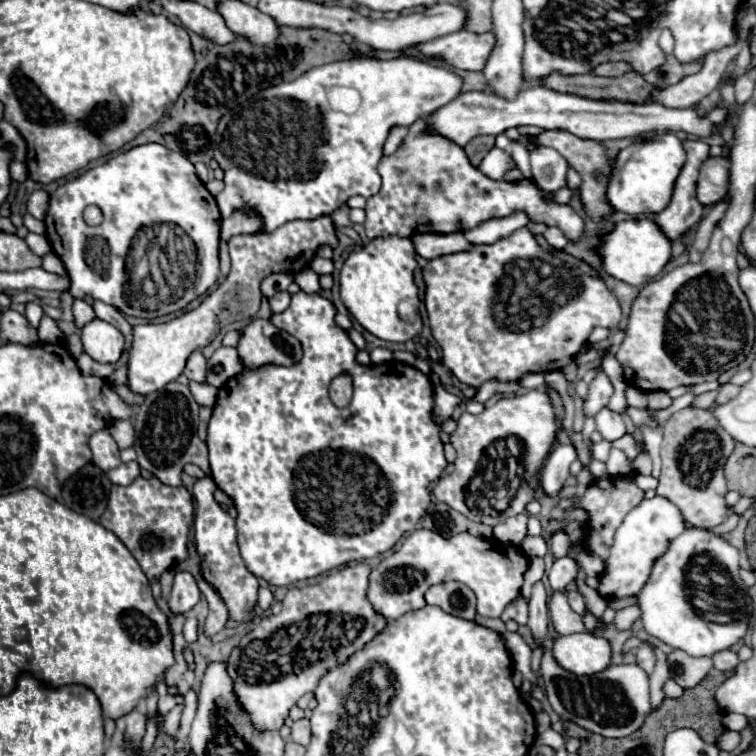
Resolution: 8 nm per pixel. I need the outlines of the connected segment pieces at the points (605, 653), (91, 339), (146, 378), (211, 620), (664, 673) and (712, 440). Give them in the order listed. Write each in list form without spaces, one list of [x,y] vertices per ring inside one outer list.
[[[588,631],[562,635],[554,641],[552,655],[560,667],[574,675],[594,675],[610,665],[610,643]]]
[[[98,317],[88,321],[80,329],[80,337],[82,337],[84,351],[98,363],[116,363],[122,355],[124,349],[122,333],[114,325]]]
[[[320,215],[320,219],[310,221],[296,219],[268,235],[232,237],[228,241],[232,269],[226,281],[220,283],[218,289],[212,291],[200,303],[200,307],[186,311],[184,315],[166,323],[146,323],[134,327],[134,343],[128,361],[130,389],[134,393],[148,395],[152,391],[166,387],[166,383],[178,379],[194,349],[204,349],[210,341],[214,341],[226,323],[250,319],[258,313],[262,279],[266,279],[272,273],[298,273],[306,269],[322,245],[328,245],[332,249],[338,245],[334,221],[330,215]]]
[[[210,597],[208,603],[220,603],[220,605],[210,605],[210,613],[208,613],[208,617],[204,621],[204,627],[202,627],[202,633],[212,637],[212,635],[216,635],[218,631],[224,629],[228,613],[226,613],[226,607],[222,605],[220,597]]]
[[[654,647],[656,651],[656,667],[650,675],[650,701],[652,701],[652,709],[660,707],[662,699],[664,699],[664,683],[668,681],[670,677],[670,667],[668,667],[668,661],[666,661],[666,655]]]
[[[684,407],[676,411],[664,427],[664,441],[660,447],[662,471],[658,477],[656,495],[672,501],[692,527],[712,529],[724,523],[730,515],[730,507],[724,501],[728,491],[724,463],[734,451],[734,445],[736,441],[720,427],[720,423],[716,423],[712,409]]]

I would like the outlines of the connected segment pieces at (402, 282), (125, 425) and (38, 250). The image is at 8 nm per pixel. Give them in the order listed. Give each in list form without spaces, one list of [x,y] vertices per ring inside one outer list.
[[[390,235],[386,239],[372,239],[360,251],[350,253],[340,271],[342,303],[366,331],[384,341],[408,341],[422,330],[420,300],[414,285],[414,257],[410,239]]]
[[[114,421],[110,427],[108,427],[110,435],[114,437],[114,441],[118,443],[120,449],[126,449],[126,447],[132,447],[134,443],[134,427],[130,421]]]
[[[28,233],[26,243],[28,243],[28,247],[30,247],[36,255],[46,255],[46,253],[50,251],[48,241],[46,241],[46,239],[42,239],[42,237],[40,237],[40,235],[36,235],[36,233]]]

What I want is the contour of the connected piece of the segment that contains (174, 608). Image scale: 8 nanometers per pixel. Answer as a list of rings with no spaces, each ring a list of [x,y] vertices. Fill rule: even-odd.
[[[176,573],[174,587],[172,587],[172,593],[168,599],[170,611],[174,615],[182,615],[182,613],[190,611],[198,601],[200,601],[200,589],[198,589],[194,577],[190,573]]]

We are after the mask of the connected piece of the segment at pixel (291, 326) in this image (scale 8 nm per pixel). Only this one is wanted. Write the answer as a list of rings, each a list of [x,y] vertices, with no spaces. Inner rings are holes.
[[[300,291],[300,293],[292,295],[290,307],[284,313],[274,315],[272,323],[276,327],[288,331],[302,343],[302,349],[304,349],[302,361],[292,367],[266,365],[256,371],[242,371],[240,375],[232,377],[228,383],[224,383],[224,387],[220,387],[216,405],[212,409],[212,419],[208,423],[206,443],[208,443],[212,479],[218,485],[218,489],[222,489],[234,501],[234,507],[238,513],[236,529],[238,529],[240,555],[246,563],[246,569],[252,575],[266,579],[270,585],[292,585],[302,579],[318,577],[334,567],[340,567],[340,565],[346,565],[352,561],[364,561],[364,559],[370,559],[378,553],[392,549],[404,533],[416,529],[416,523],[420,521],[420,517],[426,513],[426,507],[430,505],[428,485],[430,485],[430,481],[436,481],[448,465],[444,459],[444,447],[440,441],[440,425],[436,425],[432,419],[434,391],[432,391],[430,379],[424,373],[420,373],[416,367],[404,365],[400,361],[390,361],[384,365],[358,365],[356,363],[356,345],[350,341],[348,333],[334,323],[334,315],[336,315],[336,307],[320,293],[308,295],[308,293]],[[344,371],[348,371],[352,375],[354,395],[352,395],[352,403],[348,407],[338,409],[330,401],[328,385],[336,375],[340,375]]]

